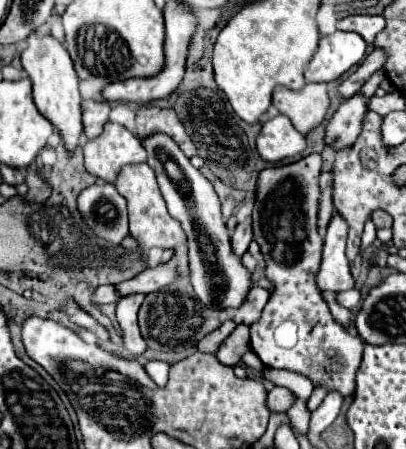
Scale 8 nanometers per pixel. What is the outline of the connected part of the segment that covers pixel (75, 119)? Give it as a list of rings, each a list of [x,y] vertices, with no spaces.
[[[32,31],[26,39],[26,49],[20,51],[20,61],[24,71],[28,73],[32,87],[34,87],[34,103],[38,111],[54,123],[54,127],[62,133],[66,147],[74,149],[80,143],[82,135],[82,121],[80,121],[80,91],[78,91],[78,77],[74,71],[74,63],[60,39],[54,35],[40,35]]]

